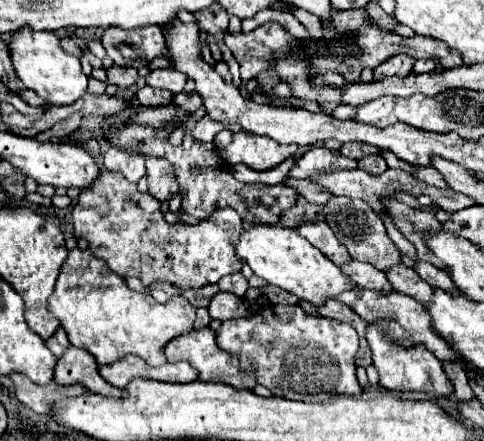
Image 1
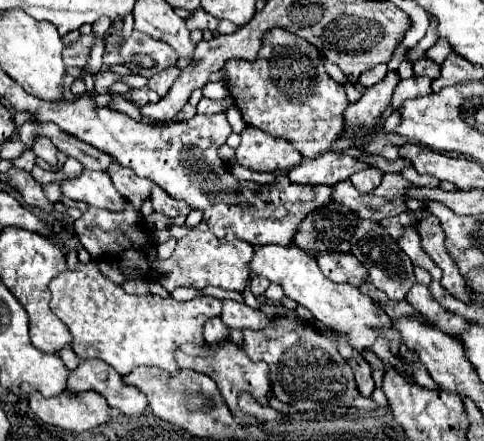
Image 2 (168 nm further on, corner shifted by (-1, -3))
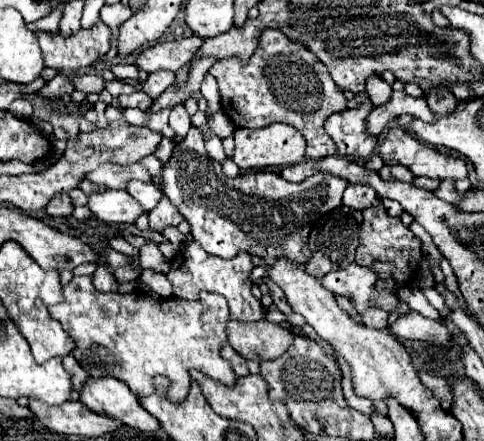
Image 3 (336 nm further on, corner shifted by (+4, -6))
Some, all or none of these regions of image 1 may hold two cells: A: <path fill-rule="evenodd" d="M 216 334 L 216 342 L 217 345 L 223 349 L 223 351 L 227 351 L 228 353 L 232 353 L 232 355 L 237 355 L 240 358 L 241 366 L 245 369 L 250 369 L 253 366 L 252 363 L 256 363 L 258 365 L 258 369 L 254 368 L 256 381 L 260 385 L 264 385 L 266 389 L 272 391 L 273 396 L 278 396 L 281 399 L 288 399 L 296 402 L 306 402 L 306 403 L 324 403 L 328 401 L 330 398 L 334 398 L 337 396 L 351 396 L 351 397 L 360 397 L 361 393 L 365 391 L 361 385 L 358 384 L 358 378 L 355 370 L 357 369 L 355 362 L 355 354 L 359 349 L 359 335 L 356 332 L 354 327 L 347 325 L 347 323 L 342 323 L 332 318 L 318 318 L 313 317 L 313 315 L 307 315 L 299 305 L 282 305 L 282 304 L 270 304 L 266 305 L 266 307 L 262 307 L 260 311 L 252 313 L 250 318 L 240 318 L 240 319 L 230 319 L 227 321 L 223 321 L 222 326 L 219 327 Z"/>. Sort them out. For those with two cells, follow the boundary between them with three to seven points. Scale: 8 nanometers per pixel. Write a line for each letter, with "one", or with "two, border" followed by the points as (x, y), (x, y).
A: one

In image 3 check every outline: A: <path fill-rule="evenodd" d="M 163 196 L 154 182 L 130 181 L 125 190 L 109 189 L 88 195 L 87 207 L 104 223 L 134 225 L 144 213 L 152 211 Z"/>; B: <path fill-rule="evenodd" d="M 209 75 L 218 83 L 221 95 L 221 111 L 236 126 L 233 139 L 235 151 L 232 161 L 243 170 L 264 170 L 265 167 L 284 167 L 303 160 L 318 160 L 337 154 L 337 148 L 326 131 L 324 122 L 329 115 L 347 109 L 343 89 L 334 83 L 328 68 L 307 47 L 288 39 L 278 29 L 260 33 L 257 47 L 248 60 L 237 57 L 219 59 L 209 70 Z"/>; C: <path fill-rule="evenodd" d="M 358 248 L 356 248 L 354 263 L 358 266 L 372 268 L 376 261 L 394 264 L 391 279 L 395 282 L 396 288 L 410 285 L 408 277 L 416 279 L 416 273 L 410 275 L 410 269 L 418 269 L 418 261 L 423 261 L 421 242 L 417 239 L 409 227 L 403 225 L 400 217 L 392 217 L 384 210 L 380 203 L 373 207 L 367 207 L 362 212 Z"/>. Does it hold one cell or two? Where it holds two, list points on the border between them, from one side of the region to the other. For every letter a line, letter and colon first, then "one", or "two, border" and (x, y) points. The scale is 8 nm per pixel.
A: two, border (124, 190), (136, 201), (146, 211)
B: two, border (236, 128), (259, 128), (271, 122), (285, 122), (303, 136), (306, 142), (304, 159)
C: one

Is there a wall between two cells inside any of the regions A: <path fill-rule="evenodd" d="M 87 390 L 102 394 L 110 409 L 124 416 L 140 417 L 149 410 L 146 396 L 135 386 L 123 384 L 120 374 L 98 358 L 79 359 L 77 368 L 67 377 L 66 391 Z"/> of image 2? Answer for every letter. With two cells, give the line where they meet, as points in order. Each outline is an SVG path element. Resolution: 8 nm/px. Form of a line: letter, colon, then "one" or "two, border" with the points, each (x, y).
A: one

